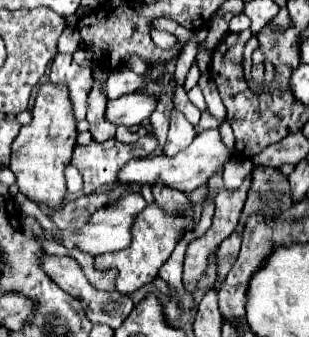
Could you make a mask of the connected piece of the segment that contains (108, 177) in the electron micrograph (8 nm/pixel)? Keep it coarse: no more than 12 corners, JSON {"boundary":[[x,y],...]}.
{"boundary":[[155,136],[137,144],[115,138],[73,150],[85,194],[113,184],[123,164],[149,156]]}

